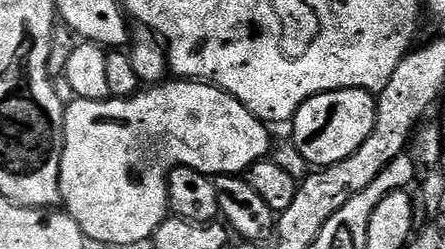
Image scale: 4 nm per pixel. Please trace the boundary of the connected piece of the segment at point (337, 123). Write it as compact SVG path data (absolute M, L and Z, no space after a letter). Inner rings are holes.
M346 88L336 92L317 94L309 98L297 110L294 120L290 121L290 143L301 150L308 165L324 169L349 158L362 145L375 125L377 110L376 97L360 88Z

